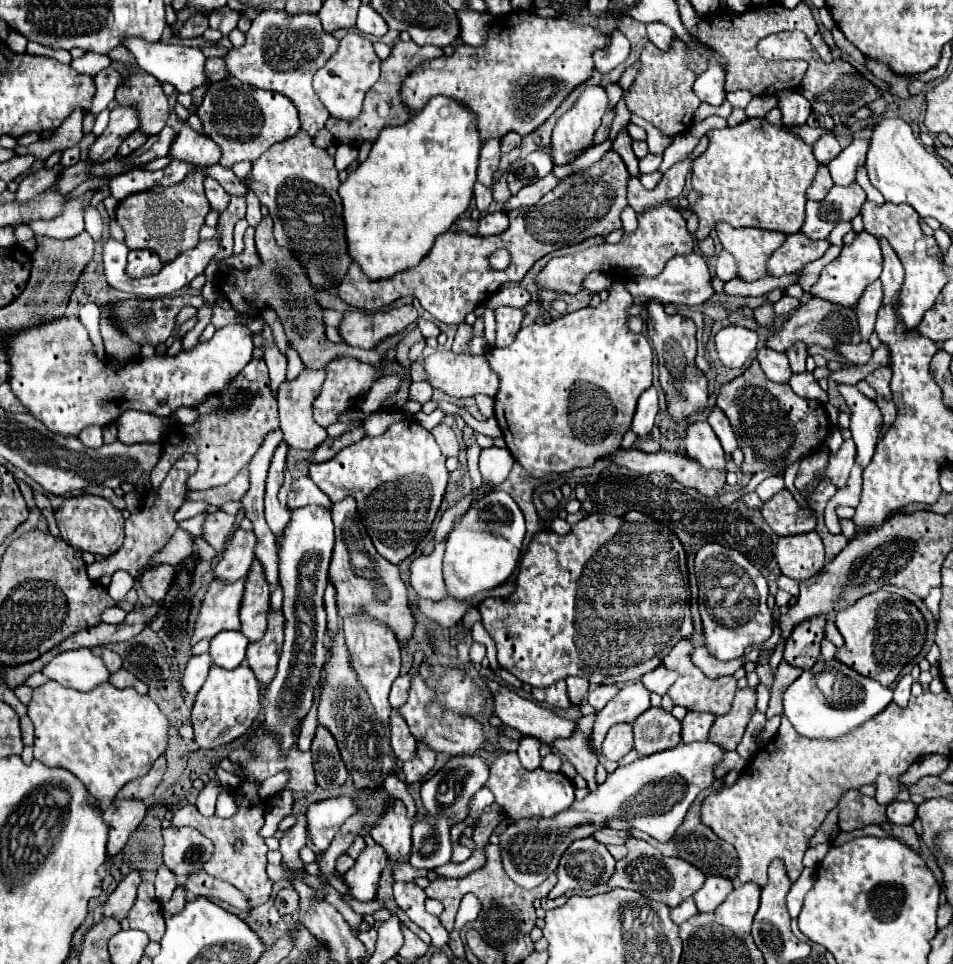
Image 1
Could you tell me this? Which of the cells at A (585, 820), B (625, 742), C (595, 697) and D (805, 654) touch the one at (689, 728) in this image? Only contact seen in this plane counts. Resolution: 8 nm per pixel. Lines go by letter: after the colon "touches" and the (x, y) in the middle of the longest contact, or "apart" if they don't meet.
A: touches (694, 741)
B: apart
C: apart
D: apart

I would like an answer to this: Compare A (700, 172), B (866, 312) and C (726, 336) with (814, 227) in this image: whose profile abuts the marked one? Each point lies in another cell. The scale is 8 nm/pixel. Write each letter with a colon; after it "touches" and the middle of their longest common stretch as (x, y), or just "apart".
A: touches (804, 215)
B: apart
C: apart

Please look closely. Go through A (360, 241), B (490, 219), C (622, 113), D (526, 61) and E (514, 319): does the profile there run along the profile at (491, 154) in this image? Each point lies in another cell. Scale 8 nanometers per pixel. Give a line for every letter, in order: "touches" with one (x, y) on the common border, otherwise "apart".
A: touches (478, 162)
B: apart
C: apart
D: touches (491, 138)
E: apart

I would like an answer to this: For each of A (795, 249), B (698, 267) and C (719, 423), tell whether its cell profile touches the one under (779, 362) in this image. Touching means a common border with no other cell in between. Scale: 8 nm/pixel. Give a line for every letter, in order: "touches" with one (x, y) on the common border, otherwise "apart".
A: apart
B: apart
C: apart

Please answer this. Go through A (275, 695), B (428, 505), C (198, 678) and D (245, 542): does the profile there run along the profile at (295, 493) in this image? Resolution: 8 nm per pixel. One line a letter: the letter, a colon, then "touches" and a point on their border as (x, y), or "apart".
A: touches (311, 504)
B: touches (320, 489)
C: apart
D: apart

